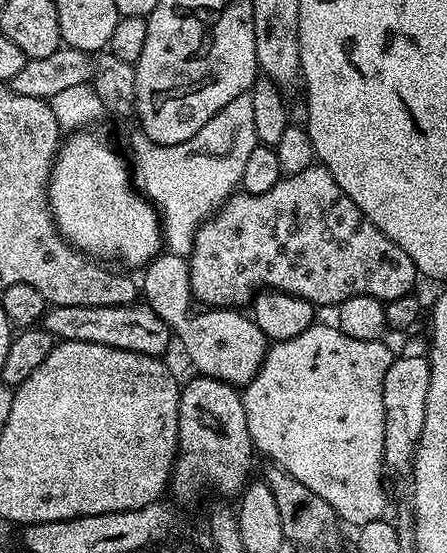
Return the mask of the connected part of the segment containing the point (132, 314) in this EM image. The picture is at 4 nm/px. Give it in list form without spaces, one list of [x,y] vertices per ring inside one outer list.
[[[61,305],[51,307],[41,320],[44,331],[54,335],[56,340],[68,343],[69,341],[85,341],[93,345],[109,345],[113,349],[125,349],[142,355],[166,356],[171,347],[171,329],[166,318],[157,317],[157,313],[146,305],[128,305],[126,307],[110,307],[109,305]]]

